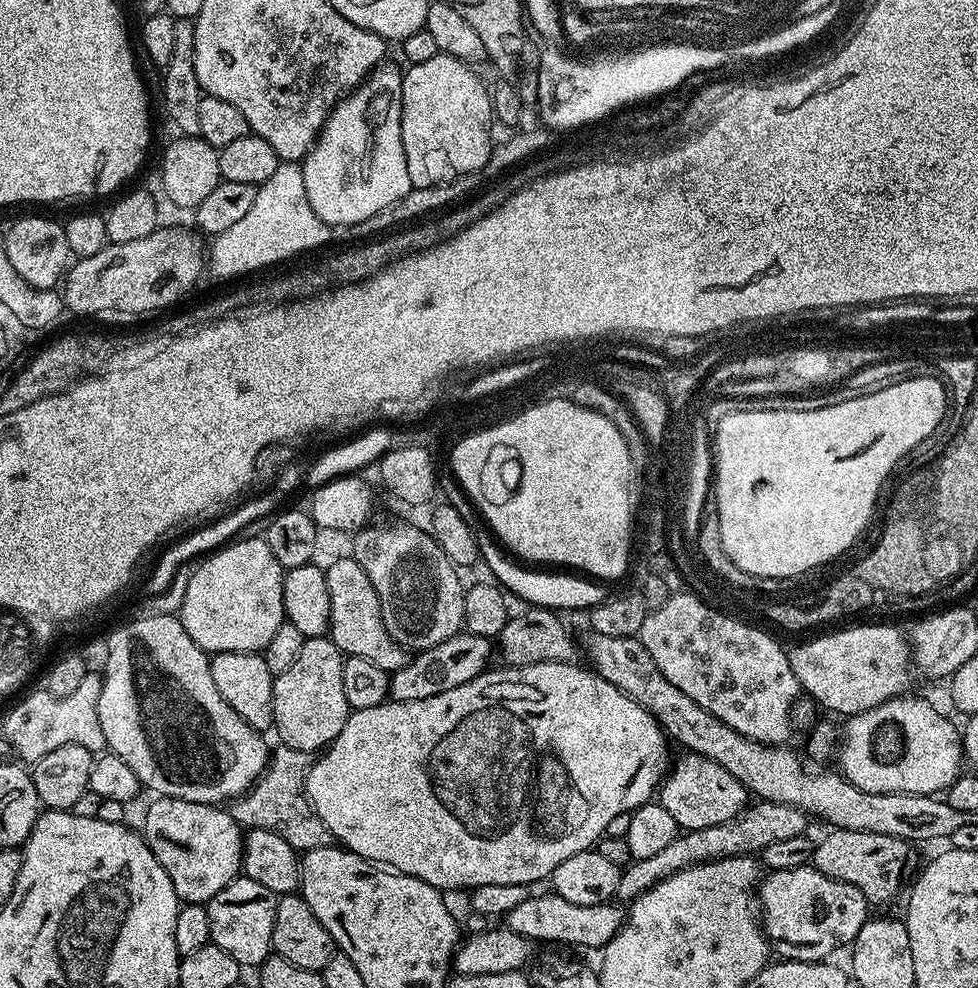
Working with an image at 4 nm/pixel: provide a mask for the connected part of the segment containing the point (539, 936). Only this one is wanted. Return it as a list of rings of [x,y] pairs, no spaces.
[[[546,892],[544,896],[532,894],[526,901],[507,913],[504,917],[504,924],[519,936],[533,942],[542,940],[600,950],[608,944],[610,938],[616,936],[626,919],[625,911],[614,905],[615,903],[609,902],[594,906],[578,906],[577,903],[567,902],[566,899],[553,892]]]

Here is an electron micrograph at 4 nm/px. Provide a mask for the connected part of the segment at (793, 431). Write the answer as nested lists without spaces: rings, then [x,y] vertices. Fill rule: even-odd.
[[[915,376],[898,385],[878,390],[877,393],[850,398],[850,402],[838,402],[838,406],[826,406],[822,410],[762,410],[726,414],[726,418],[722,418],[715,425],[714,446],[724,446],[740,462],[740,478],[714,478],[714,503],[722,534],[722,546],[734,566],[738,566],[746,574],[761,576],[768,572],[766,579],[780,580],[784,577],[784,572],[800,572],[800,568],[808,568],[808,564],[816,564],[816,560],[828,560],[832,552],[840,552],[840,548],[844,548],[844,544],[848,544],[848,540],[852,540],[852,536],[860,532],[860,524],[864,524],[864,516],[868,516],[868,508],[872,508],[872,496],[876,496],[876,484],[884,480],[884,472],[892,468],[892,460],[896,460],[896,456],[900,456],[904,448],[912,448],[912,444],[916,444],[916,440],[924,436],[924,432],[932,432],[932,424],[940,420],[940,408],[949,406],[945,384],[934,382],[932,376]]]

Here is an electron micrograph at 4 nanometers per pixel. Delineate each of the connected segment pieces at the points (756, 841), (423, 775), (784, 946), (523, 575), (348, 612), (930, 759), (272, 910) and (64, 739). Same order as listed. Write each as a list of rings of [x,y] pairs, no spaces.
[[[766,800],[749,803],[737,816],[730,818],[730,822],[718,822],[718,826],[706,826],[697,832],[681,831],[674,842],[670,842],[670,846],[664,847],[660,853],[629,863],[621,871],[616,896],[624,899],[624,902],[631,902],[667,876],[673,876],[684,868],[731,856],[758,854],[770,842],[805,835],[804,827],[808,822],[809,817],[792,805],[774,804]]]
[[[538,662],[530,666],[521,668],[510,668],[507,666],[493,667],[491,670],[484,671],[481,676],[476,676],[470,682],[462,682],[462,686],[454,686],[454,690],[446,690],[446,694],[434,694],[434,698],[422,698],[418,702],[398,702],[392,700],[378,706],[369,708],[355,709],[349,715],[347,722],[342,726],[338,738],[334,738],[327,748],[323,749],[315,757],[312,769],[308,772],[308,777],[304,780],[304,791],[308,793],[308,801],[312,803],[312,809],[322,818],[322,822],[332,831],[333,837],[349,852],[358,854],[362,858],[372,861],[373,864],[379,864],[391,871],[401,872],[403,876],[413,876],[422,882],[438,889],[461,888],[471,890],[478,886],[494,886],[495,884],[526,884],[535,886],[539,880],[547,881],[552,872],[566,858],[570,858],[579,852],[587,852],[595,845],[596,841],[601,839],[607,833],[610,821],[618,818],[618,814],[635,812],[643,804],[649,803],[657,795],[658,789],[670,768],[670,759],[668,760],[669,737],[661,727],[659,721],[655,719],[638,702],[634,701],[622,689],[612,685],[608,680],[600,677],[598,672],[591,667],[584,666],[579,668],[579,663],[569,662]]]
[[[811,863],[804,864],[794,870],[769,871],[758,885],[758,908],[762,913],[764,935],[777,957],[785,960],[815,960],[824,962],[835,948],[851,945],[856,939],[858,930],[870,919],[868,899],[854,886],[846,882],[838,882],[834,878],[826,878]]]
[[[480,534],[476,537],[483,563],[488,563],[489,570],[497,576],[495,579],[499,581],[509,593],[512,591],[514,595],[521,596],[521,598],[525,600],[523,602],[525,605],[535,606],[537,608],[550,608],[553,610],[561,610],[560,608],[584,608],[583,610],[590,610],[598,602],[604,600],[606,589],[604,589],[605,585],[603,583],[597,582],[592,578],[585,578],[580,574],[569,574],[564,570],[540,570],[544,572],[535,572],[535,570],[532,569],[535,567],[532,566],[519,568],[518,565],[511,564],[511,562],[503,556],[505,553],[502,551],[501,545],[497,543],[491,535],[488,536]]]
[[[351,556],[338,558],[334,566],[330,566],[324,573],[326,590],[330,590],[330,622],[327,635],[338,646],[338,650],[345,656],[366,658],[366,662],[374,662],[378,670],[394,673],[402,666],[406,666],[410,659],[407,648],[401,648],[390,638],[386,626],[382,622],[382,610],[378,602],[378,594],[374,590],[374,582],[366,578],[366,570],[358,566],[358,562]]]
[[[913,694],[895,696],[870,710],[847,717],[838,744],[839,771],[864,792],[933,796],[956,780],[962,767],[961,729]]]
[[[246,875],[231,880],[225,888],[218,890],[218,894],[210,897],[206,905],[210,914],[211,943],[226,950],[226,954],[242,966],[259,966],[272,952],[277,899],[277,893],[266,890],[266,886]]]
[[[90,670],[86,678],[82,678],[74,694],[59,697],[46,690],[40,690],[40,692],[30,693],[25,700],[18,701],[9,710],[2,728],[2,734],[10,742],[13,753],[21,761],[28,760],[27,762],[46,758],[50,750],[58,750],[58,746],[71,744],[86,746],[86,750],[90,750],[93,754],[103,753],[106,745],[102,726],[98,722],[98,694],[101,679],[99,671]]]

